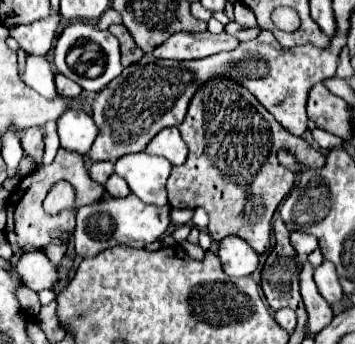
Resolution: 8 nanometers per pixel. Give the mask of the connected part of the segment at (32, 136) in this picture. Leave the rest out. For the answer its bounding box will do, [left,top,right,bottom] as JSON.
[22,130,44,162]

